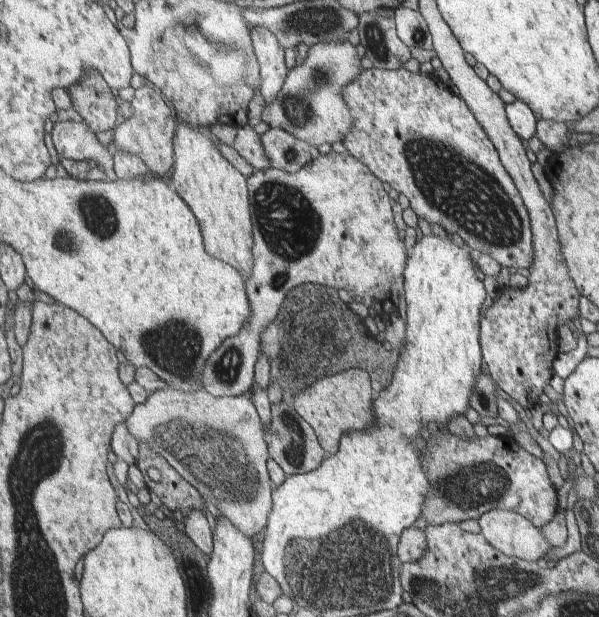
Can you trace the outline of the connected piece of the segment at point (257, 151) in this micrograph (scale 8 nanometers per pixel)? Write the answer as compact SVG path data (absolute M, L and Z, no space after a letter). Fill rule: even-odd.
M248 123L246 126L239 127L234 143L236 150L256 168L259 170L266 170L272 167L268 150L264 146L262 135L254 130L254 126Z

